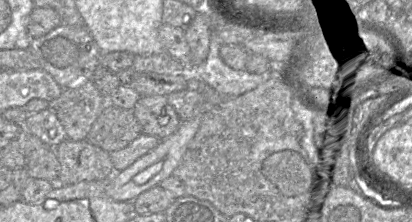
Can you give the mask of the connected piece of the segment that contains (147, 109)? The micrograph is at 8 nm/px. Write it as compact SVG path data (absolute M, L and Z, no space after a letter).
M164 95L141 97L133 112L142 126L143 133L160 140L174 134L182 123L169 98Z

